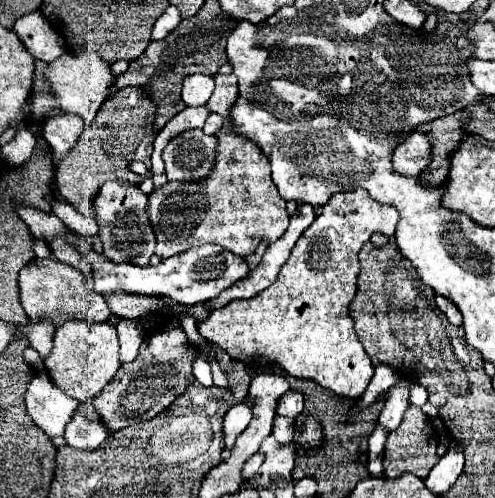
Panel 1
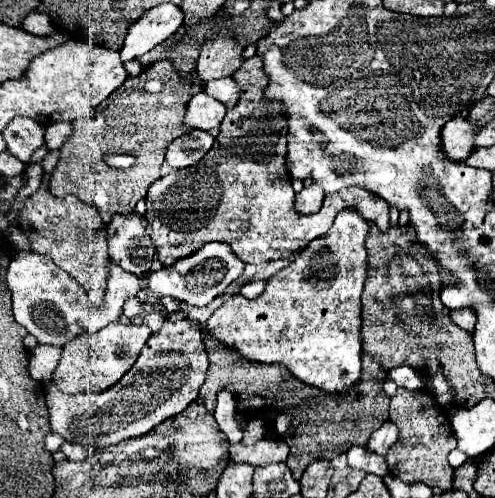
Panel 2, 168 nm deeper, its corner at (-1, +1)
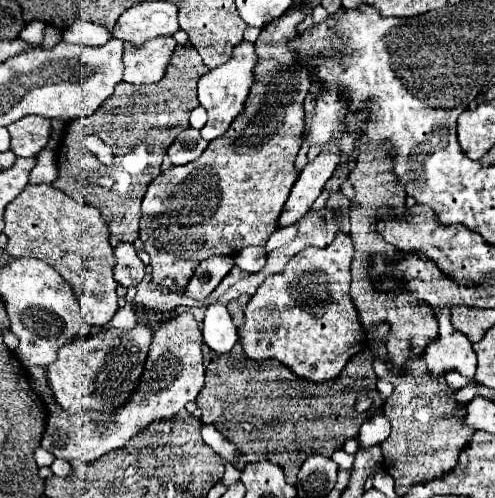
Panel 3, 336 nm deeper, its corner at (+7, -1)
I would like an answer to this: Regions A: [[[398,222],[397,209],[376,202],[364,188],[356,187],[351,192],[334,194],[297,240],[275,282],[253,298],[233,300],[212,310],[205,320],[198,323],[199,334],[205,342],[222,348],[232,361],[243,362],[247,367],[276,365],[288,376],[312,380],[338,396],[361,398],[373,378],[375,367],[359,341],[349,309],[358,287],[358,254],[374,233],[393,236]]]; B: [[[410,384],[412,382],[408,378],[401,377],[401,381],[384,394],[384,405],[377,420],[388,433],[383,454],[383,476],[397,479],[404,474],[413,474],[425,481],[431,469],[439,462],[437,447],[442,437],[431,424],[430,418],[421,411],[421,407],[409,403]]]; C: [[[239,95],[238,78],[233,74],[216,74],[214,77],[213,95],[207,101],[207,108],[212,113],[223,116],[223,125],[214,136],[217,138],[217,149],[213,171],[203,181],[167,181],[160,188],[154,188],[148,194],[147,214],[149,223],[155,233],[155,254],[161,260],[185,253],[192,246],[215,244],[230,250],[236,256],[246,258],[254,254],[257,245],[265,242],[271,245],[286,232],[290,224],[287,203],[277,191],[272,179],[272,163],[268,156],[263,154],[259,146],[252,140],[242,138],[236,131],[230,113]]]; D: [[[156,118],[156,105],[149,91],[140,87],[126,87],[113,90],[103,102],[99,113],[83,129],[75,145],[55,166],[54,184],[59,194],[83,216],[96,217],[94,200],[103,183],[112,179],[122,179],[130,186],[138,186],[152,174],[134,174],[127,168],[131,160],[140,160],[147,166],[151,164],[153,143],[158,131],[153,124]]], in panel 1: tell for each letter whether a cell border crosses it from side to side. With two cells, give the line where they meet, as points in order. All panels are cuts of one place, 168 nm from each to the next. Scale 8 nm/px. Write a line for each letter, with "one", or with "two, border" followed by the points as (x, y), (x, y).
A: one
B: two, border (410, 404), (404, 410), (399, 425), (388, 433)
C: one
D: one

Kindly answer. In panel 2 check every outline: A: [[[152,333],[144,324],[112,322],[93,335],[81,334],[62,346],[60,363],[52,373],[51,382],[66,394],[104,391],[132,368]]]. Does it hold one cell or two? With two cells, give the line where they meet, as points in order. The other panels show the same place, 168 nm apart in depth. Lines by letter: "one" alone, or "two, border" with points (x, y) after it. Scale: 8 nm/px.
A: one

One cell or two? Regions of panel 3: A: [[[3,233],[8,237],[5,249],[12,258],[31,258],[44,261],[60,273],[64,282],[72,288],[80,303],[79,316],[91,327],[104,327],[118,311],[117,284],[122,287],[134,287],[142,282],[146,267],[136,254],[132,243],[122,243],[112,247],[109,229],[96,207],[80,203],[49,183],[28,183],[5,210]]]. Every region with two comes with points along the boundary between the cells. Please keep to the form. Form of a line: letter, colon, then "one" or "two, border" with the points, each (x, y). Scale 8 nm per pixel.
A: two, border (114, 248), (113, 255), (116, 262), (113, 266), (113, 277), (117, 283)

